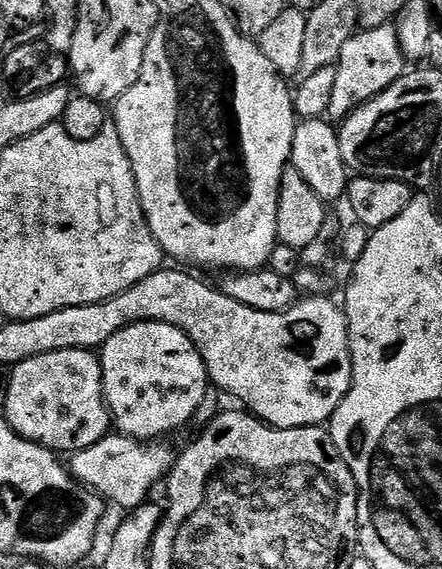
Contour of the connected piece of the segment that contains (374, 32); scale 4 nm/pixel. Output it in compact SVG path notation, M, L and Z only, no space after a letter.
M391 23L357 31L348 39L346 46L342 46L342 54L334 67L334 90L330 97L328 116L333 121L343 122L359 104L370 102L370 98L382 94L382 90L404 75L406 61L400 49L400 33Z

